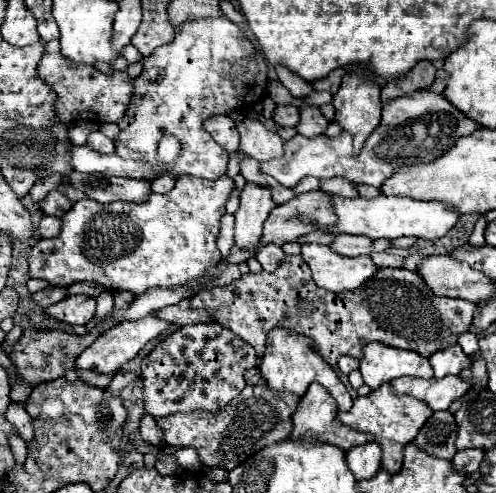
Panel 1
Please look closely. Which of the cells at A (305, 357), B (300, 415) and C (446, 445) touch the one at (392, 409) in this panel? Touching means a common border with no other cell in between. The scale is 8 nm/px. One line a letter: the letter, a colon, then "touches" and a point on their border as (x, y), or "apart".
A: touches (349, 408)
B: touches (352, 427)
C: touches (422, 425)

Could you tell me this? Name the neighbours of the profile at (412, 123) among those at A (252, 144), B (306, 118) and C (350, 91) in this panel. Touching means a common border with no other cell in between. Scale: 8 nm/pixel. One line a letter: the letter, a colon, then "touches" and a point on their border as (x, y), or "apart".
A: touches (276, 157)
B: touches (310, 137)
C: touches (367, 136)

